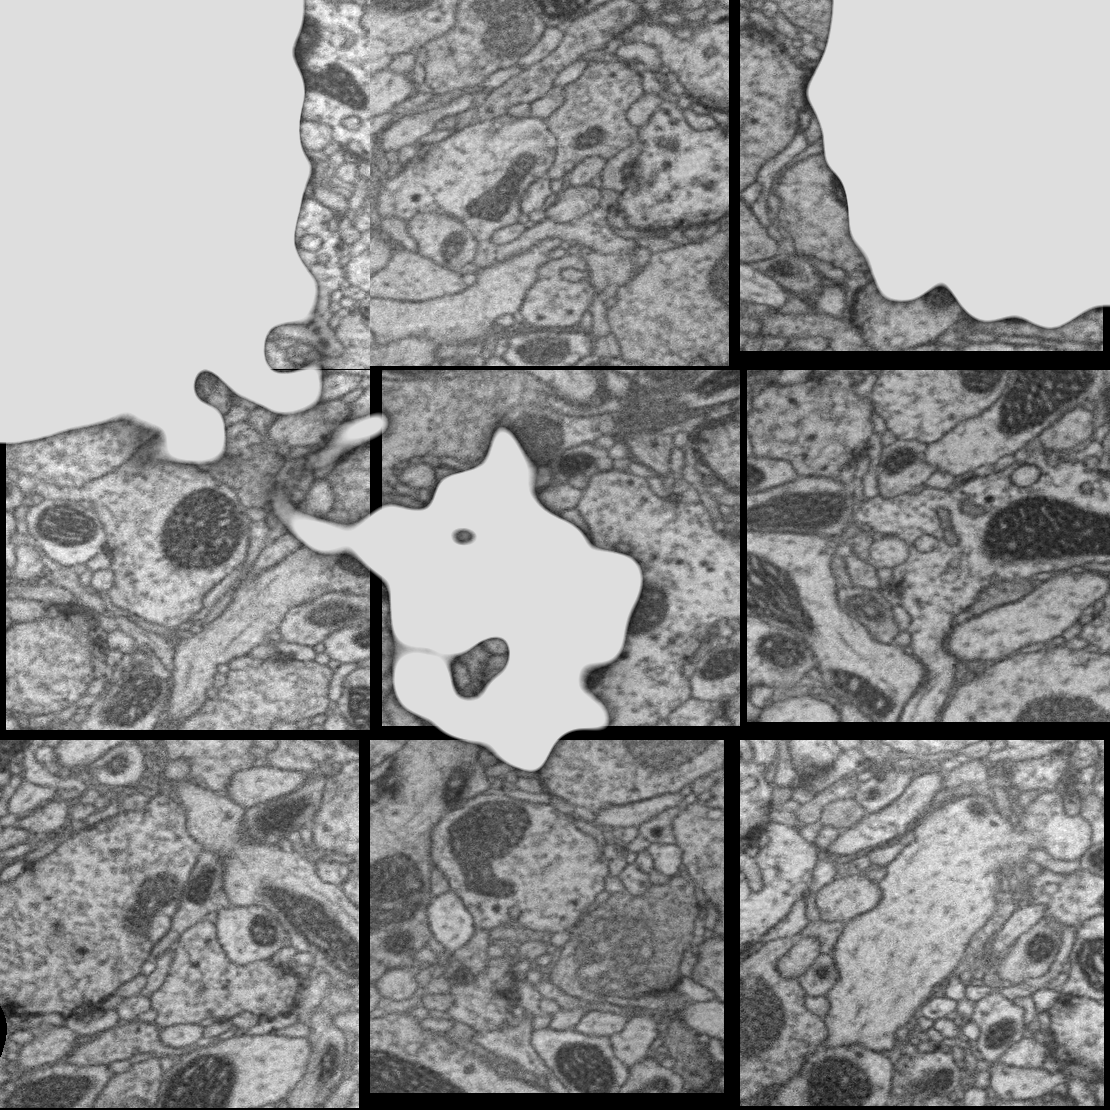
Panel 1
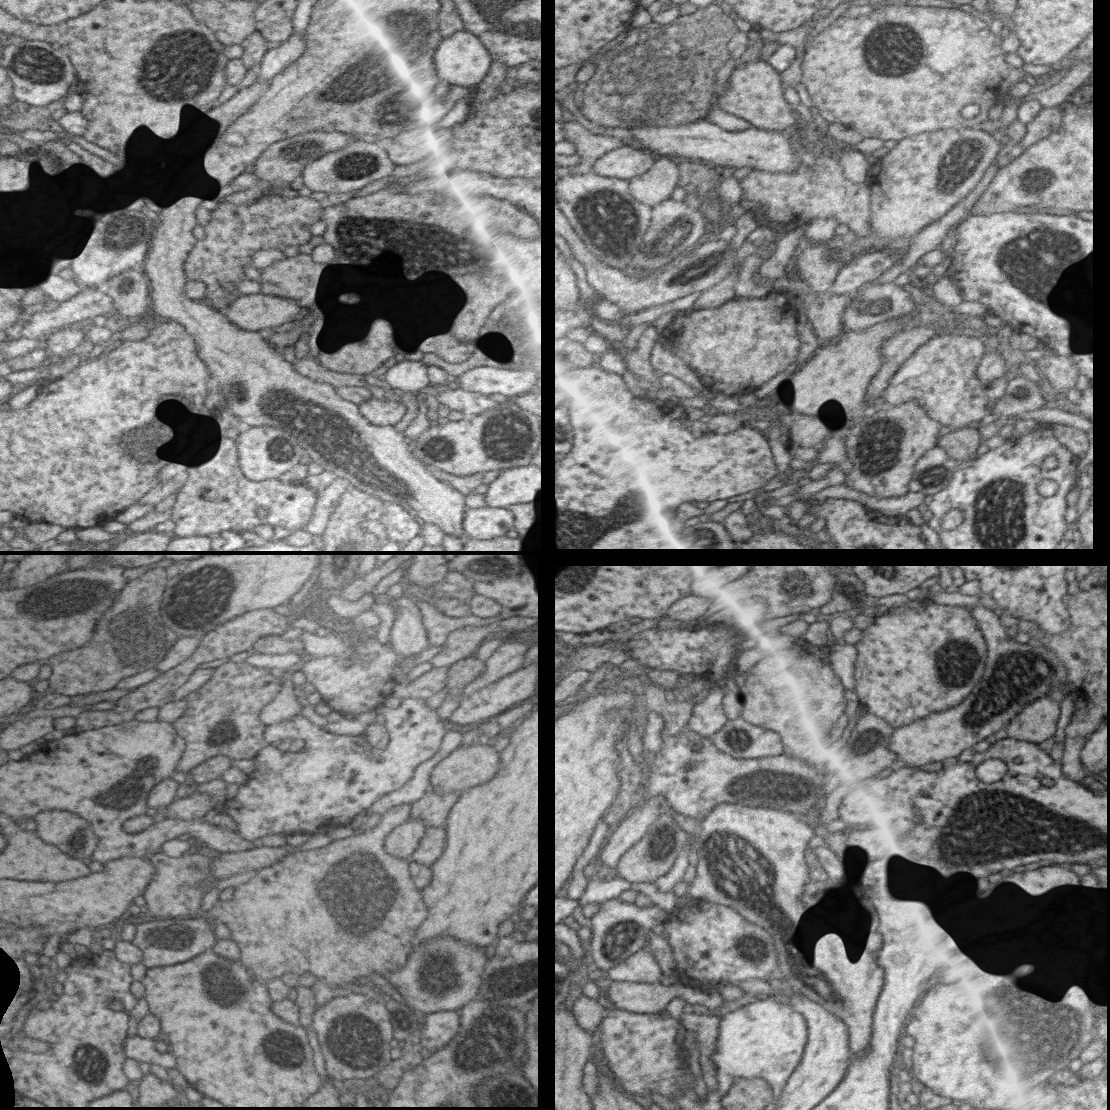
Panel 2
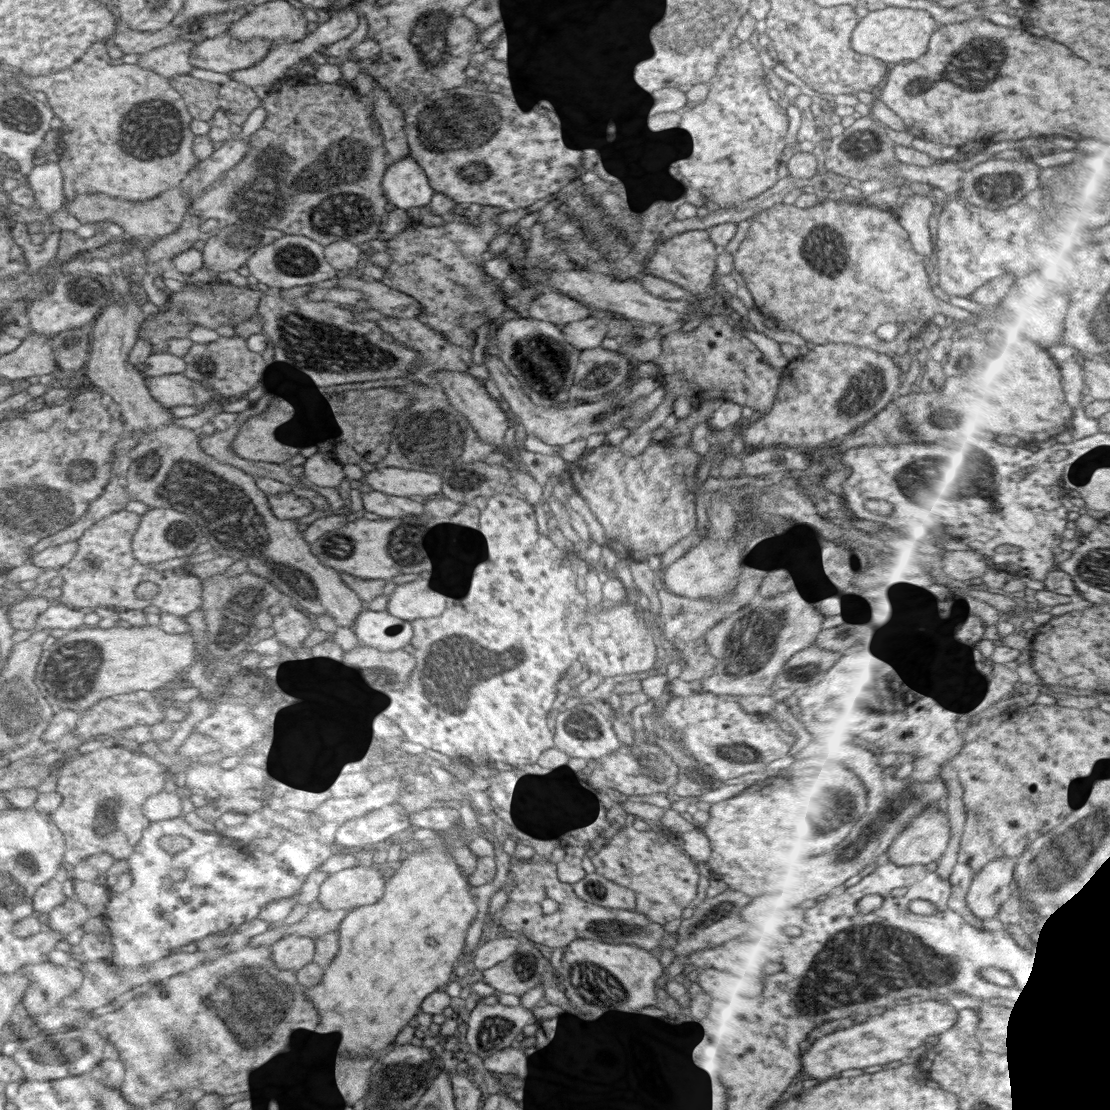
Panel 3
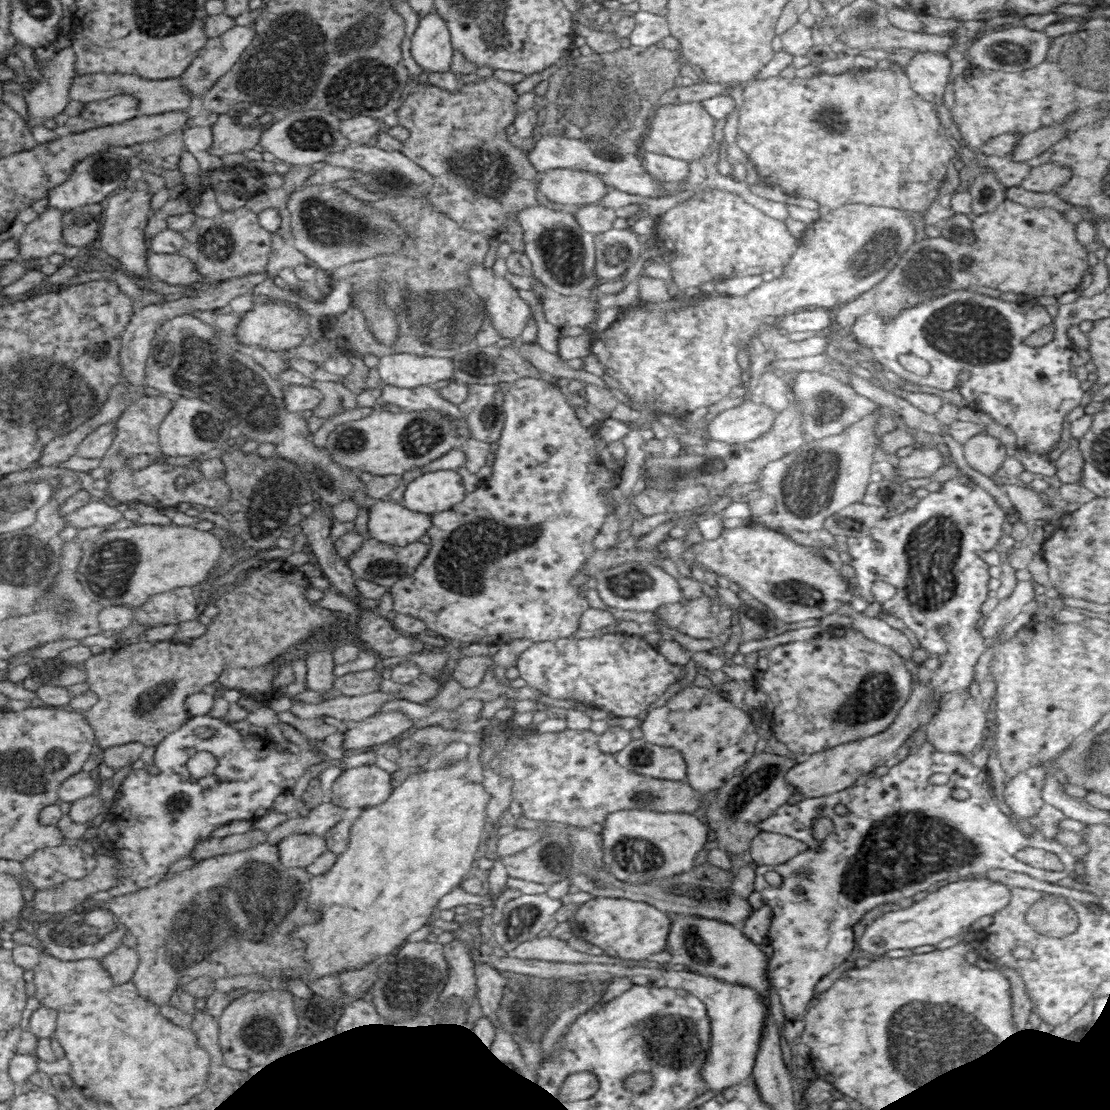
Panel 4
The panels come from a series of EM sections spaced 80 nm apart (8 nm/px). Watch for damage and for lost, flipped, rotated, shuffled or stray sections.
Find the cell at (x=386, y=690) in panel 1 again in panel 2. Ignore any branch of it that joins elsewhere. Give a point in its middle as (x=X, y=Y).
(x=408, y=638)

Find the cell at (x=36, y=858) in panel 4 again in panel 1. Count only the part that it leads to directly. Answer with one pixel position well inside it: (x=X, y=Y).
(x=554, y=301)

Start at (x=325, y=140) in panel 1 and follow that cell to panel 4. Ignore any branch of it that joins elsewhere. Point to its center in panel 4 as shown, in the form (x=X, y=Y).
(x=983, y=454)

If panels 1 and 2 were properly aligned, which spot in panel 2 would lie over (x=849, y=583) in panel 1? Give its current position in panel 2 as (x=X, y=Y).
(x=826, y=877)

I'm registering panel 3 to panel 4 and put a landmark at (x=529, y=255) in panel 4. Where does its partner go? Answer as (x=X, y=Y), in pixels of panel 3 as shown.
(x=510, y=374)

